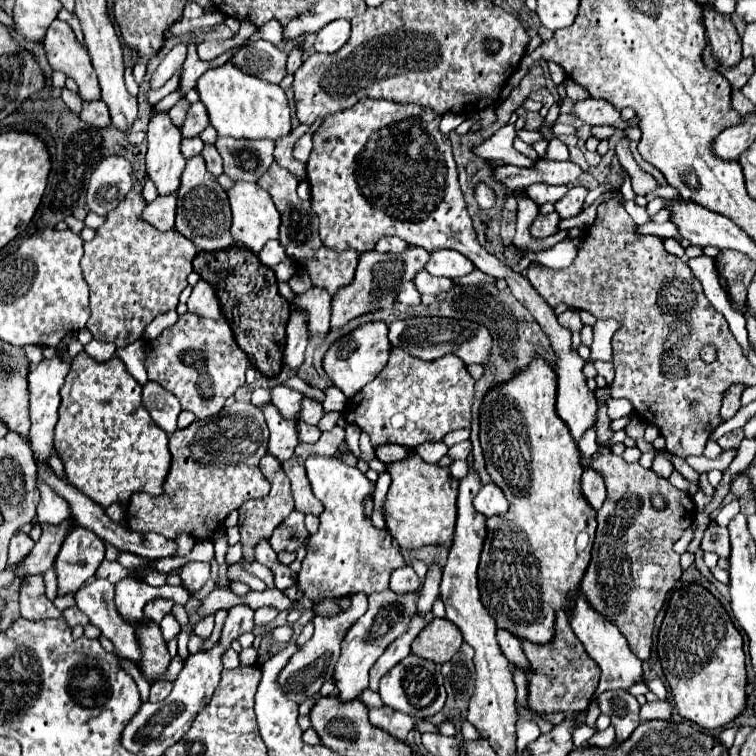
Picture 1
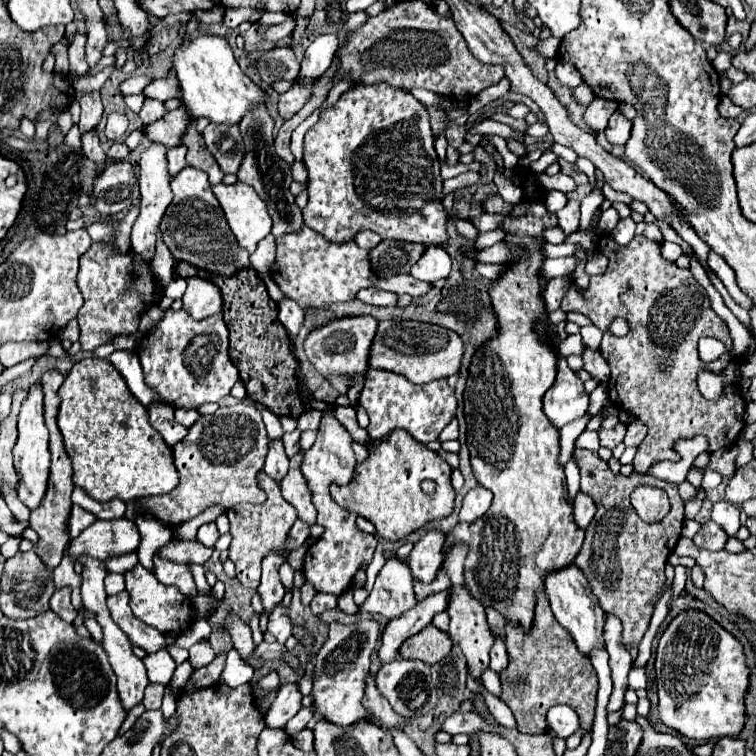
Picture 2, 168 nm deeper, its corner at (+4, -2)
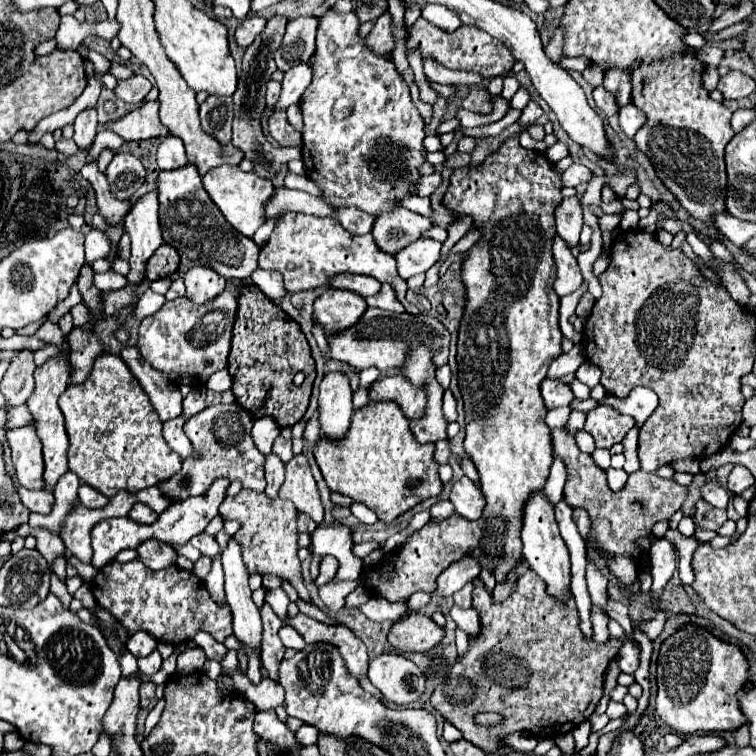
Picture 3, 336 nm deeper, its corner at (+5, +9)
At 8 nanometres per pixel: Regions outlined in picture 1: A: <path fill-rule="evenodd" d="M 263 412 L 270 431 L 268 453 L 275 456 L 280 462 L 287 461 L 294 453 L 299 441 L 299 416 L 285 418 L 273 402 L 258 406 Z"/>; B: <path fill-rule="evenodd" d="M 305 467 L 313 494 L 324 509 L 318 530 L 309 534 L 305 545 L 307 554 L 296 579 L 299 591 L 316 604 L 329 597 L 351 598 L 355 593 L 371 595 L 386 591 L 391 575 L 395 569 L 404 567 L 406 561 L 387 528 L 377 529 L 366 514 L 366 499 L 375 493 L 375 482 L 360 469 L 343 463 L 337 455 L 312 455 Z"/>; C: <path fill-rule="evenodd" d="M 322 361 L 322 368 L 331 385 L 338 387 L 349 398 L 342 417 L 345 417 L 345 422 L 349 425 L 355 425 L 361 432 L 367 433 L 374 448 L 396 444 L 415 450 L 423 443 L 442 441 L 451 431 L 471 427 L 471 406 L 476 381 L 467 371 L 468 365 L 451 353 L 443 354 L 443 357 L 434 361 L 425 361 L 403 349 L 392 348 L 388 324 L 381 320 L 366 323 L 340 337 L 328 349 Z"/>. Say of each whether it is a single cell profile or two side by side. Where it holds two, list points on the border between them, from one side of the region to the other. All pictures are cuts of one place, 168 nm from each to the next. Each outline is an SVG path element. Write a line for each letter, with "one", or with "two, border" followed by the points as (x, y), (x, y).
A: one
B: one
C: two, border (392, 348), (383, 368), (349, 398)

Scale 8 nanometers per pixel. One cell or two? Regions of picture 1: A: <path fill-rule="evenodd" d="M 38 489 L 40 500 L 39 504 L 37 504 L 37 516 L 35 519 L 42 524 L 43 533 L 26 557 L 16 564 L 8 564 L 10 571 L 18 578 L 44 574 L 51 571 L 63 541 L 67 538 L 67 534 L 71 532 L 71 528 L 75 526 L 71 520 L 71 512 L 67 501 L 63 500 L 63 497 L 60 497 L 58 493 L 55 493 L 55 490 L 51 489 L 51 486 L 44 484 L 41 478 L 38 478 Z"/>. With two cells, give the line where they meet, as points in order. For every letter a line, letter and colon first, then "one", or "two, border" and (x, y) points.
A: two, border (70, 519), (56, 524), (42, 524)

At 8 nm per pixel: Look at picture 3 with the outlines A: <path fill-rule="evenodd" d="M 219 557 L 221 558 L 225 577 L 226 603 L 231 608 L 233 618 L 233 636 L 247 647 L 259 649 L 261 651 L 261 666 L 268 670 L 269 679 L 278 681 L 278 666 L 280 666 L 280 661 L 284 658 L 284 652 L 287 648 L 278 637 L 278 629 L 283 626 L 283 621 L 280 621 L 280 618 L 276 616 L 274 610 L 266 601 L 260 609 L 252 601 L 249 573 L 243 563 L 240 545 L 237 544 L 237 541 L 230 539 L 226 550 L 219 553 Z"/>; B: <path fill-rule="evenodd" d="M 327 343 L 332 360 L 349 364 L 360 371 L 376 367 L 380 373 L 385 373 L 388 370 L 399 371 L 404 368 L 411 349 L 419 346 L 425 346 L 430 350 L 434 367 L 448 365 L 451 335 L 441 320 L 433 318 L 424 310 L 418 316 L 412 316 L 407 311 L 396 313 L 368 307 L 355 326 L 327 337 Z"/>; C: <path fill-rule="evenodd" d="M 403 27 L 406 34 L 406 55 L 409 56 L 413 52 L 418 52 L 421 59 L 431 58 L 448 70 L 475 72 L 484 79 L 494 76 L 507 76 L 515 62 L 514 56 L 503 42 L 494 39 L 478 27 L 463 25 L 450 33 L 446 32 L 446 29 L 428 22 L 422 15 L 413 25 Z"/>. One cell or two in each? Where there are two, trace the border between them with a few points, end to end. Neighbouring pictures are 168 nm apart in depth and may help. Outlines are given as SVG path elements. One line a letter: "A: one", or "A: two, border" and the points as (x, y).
A: two, border (259, 609), (262, 627), (260, 649)
B: one
C: one

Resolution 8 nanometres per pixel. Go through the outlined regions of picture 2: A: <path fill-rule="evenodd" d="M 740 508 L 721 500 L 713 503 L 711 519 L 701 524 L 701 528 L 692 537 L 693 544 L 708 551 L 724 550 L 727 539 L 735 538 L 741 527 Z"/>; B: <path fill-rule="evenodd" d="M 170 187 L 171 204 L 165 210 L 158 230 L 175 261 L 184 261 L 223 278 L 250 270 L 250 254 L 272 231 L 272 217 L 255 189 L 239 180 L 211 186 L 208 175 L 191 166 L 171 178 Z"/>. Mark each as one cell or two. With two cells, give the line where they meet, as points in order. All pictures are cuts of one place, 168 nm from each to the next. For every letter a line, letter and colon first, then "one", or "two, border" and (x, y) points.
A: two, border (711, 519), (721, 528), (729, 537)
B: two, border (212, 186), (210, 190), (218, 202), (234, 238), (250, 253)

